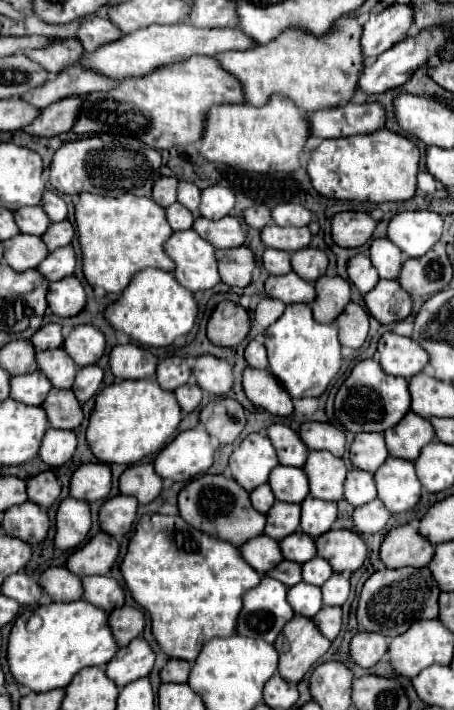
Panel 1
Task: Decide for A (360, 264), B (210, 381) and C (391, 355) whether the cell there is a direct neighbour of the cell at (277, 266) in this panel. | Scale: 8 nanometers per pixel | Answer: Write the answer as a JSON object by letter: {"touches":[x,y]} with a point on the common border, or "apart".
{"A":"apart","B":"apart","C":"apart"}

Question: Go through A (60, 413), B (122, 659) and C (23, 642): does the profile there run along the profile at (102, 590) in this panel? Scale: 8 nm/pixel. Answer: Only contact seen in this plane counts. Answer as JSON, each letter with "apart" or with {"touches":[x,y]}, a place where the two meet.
{"A":"apart","B":"apart","C":{"touches":[94,605]}}

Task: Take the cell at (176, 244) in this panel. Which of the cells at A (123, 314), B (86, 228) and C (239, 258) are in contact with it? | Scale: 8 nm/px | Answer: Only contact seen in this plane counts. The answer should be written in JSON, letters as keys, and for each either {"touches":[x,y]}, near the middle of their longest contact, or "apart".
{"A":{"touches":[181,284]},"B":{"touches":[167,254]},"C":{"touches":[217,265]}}

